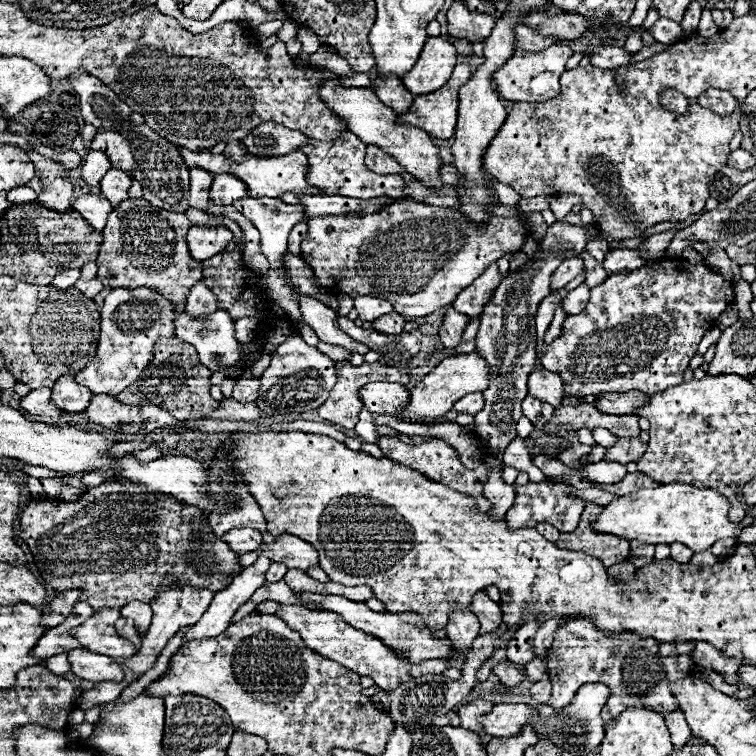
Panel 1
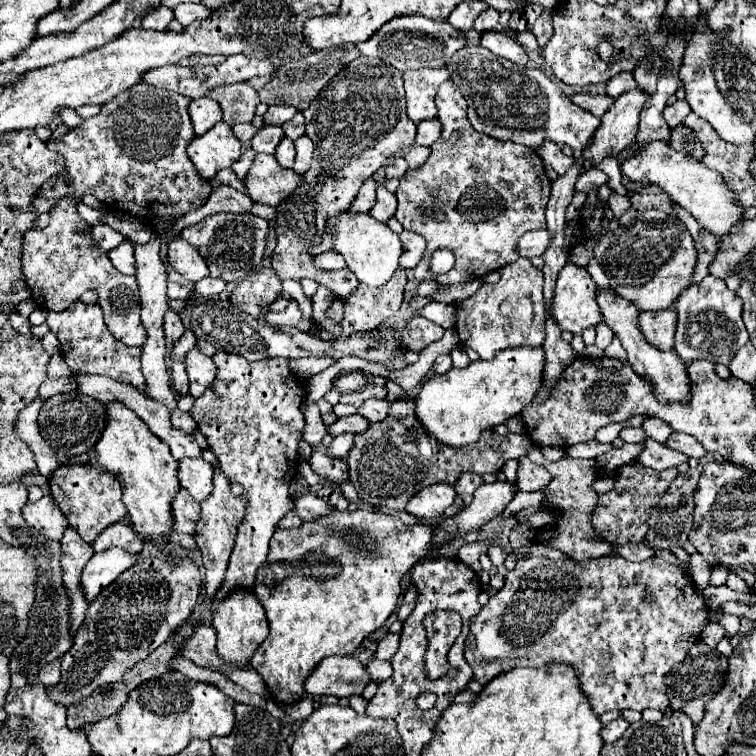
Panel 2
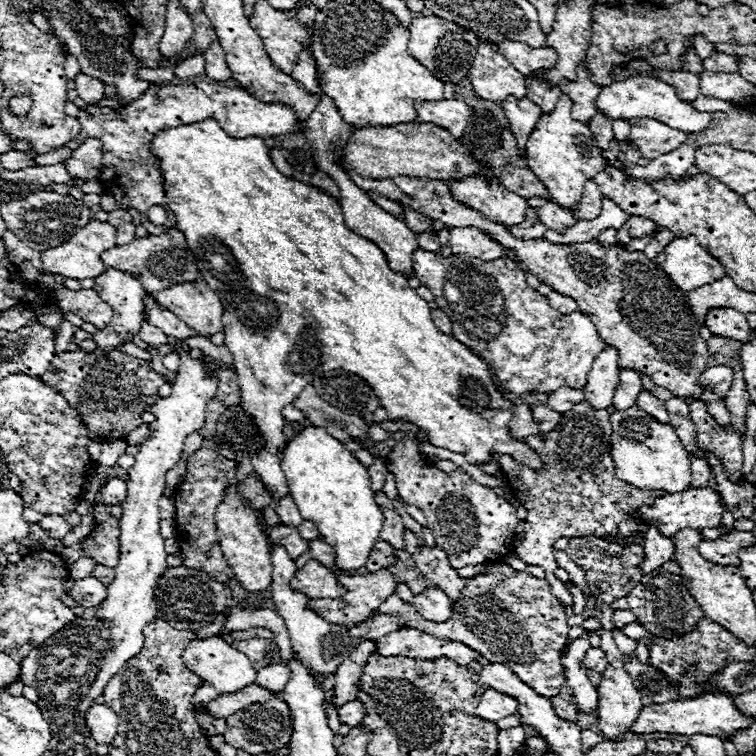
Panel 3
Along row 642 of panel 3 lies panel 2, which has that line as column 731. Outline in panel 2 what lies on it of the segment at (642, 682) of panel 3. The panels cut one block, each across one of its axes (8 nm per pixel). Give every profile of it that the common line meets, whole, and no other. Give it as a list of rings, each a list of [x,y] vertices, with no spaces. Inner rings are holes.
[[[718,616],[718,622],[726,628],[728,636],[734,636],[740,628],[740,618],[736,618],[736,616]]]

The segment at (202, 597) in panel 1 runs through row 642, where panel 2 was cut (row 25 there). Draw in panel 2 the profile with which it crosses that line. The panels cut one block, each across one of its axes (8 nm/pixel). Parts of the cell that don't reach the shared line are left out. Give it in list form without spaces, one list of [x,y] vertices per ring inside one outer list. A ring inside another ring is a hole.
[[[156,8],[154,12],[148,12],[144,18],[142,18],[142,28],[150,28],[150,30],[166,30],[166,26],[172,22],[174,14],[170,8]]]

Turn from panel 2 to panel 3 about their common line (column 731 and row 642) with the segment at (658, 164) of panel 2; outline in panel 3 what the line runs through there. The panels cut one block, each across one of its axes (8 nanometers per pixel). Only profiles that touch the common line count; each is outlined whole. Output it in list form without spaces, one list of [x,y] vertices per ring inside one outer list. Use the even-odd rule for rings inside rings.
[[[212,636],[212,638],[204,638],[204,640],[192,640],[182,650],[182,660],[190,668],[190,672],[194,672],[206,684],[212,684],[218,694],[238,692],[244,686],[254,684],[254,678],[256,678],[256,670],[250,666],[248,658],[220,636]]]

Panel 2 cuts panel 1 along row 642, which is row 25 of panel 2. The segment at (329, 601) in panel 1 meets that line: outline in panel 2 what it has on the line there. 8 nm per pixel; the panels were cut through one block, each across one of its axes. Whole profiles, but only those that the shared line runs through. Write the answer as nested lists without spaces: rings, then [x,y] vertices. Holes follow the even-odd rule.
[[[400,16],[386,22],[370,40],[360,42],[358,50],[364,56],[376,56],[396,70],[416,70],[416,68],[440,68],[444,66],[454,52],[466,46],[466,34],[452,28],[448,22],[428,20],[424,16]]]

